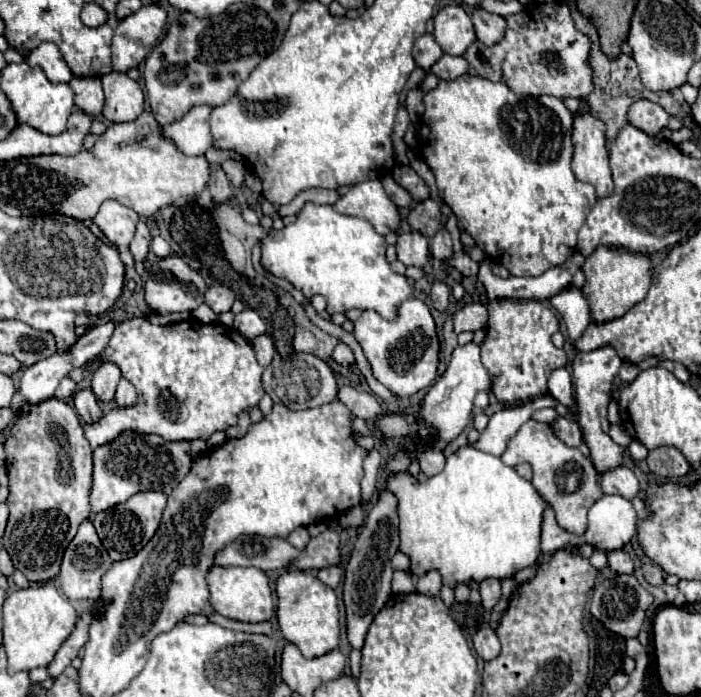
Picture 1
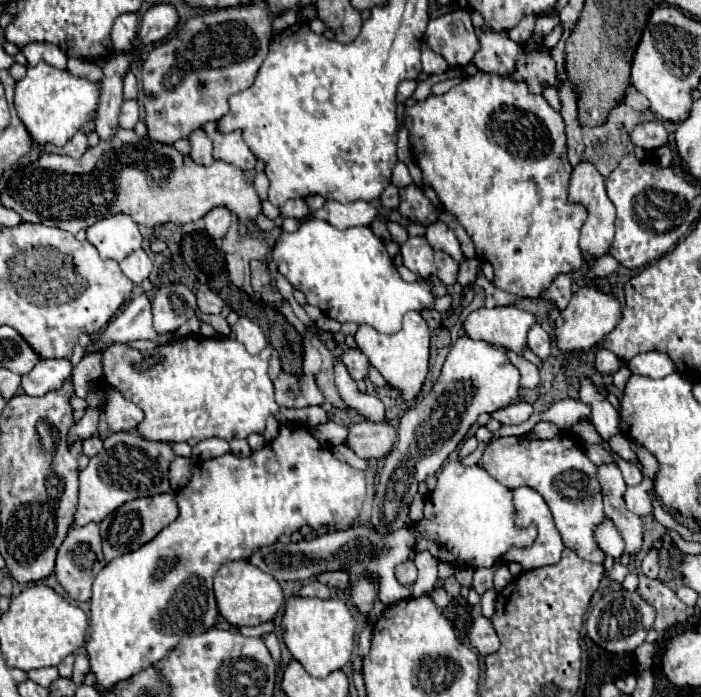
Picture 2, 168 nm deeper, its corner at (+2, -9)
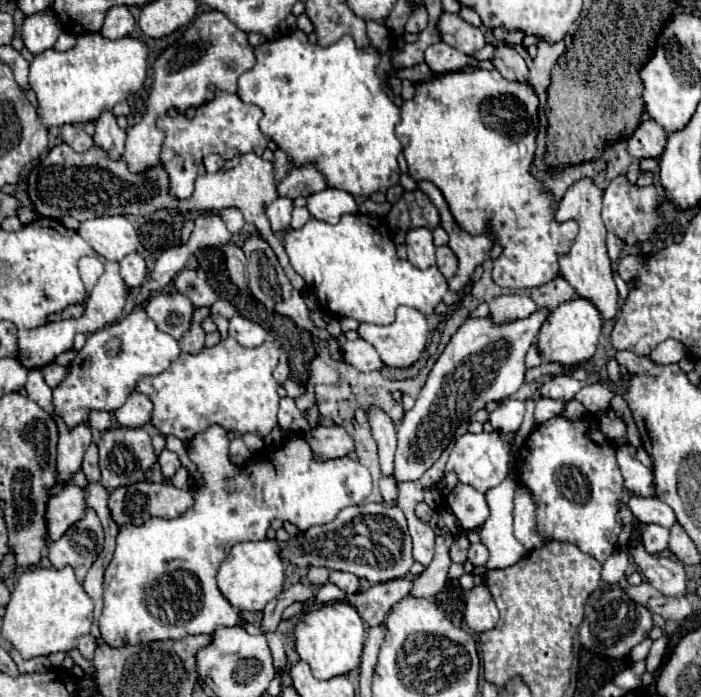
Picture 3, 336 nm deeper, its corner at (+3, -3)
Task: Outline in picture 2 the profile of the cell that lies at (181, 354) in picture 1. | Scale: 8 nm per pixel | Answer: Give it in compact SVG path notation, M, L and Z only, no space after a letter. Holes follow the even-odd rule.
M197 334L187 336L171 346L155 348L151 352L133 350L125 344L113 344L103 354L103 370L105 380L145 412L145 420L137 426L143 438L153 442L189 442L191 446L195 446L197 442L211 436L233 440L233 438L247 438L253 432L263 434L267 418L279 412L279 406L273 398L275 396L273 382L267 374L269 358L271 358L269 348L253 356L243 348L243 344L239 344L233 338L205 338ZM147 354L161 358L161 362L149 372L137 372L133 368L133 362L141 360Z

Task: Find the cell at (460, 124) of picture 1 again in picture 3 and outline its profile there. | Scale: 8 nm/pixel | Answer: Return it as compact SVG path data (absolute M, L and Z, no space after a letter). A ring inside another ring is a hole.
M468 68L446 74L442 78L416 84L416 94L400 106L400 122L396 136L404 146L410 176L434 182L454 216L468 234L490 234L502 246L500 262L494 262L492 278L506 288L538 288L560 274L558 258L570 252L572 240L578 234L574 220L558 222L554 218L554 194L544 190L544 184L532 176L532 160L536 154L538 136L538 94L528 82L508 82L496 70Z

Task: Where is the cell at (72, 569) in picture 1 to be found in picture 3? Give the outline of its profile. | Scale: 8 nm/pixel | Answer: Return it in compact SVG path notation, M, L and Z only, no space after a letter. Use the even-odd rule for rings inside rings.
M88 508L86 516L70 526L64 536L56 542L48 544L48 560L54 568L74 568L78 582L84 582L86 572L98 558L104 544L102 524L92 508Z

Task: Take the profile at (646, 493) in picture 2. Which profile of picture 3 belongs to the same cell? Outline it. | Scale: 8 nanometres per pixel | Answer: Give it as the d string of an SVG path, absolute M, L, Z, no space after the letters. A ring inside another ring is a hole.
M630 494L628 506L630 506L632 514L638 518L638 522L642 522L642 524L660 524L664 528L672 528L672 524L676 522L674 510L668 504L660 502L656 496L638 498L638 494Z

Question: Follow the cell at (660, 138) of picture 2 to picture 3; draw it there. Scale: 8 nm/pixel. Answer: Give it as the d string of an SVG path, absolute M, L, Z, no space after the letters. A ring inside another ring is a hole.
M644 120L628 138L628 152L632 158L658 158L666 146L668 132L654 120Z

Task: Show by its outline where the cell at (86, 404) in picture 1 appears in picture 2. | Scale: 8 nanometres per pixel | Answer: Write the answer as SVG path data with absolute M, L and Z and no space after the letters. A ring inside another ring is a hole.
M91 438L91 440L83 442L83 454L87 454L89 458L99 454L101 450L103 450L103 440L101 438Z

